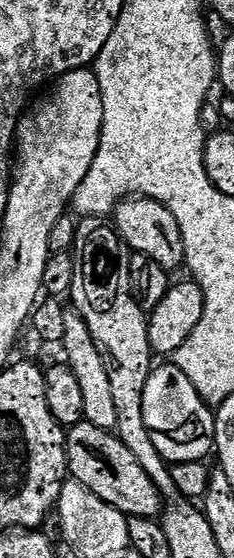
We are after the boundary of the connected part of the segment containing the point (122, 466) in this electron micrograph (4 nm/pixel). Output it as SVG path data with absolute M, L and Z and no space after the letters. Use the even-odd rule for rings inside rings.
M80 423L68 429L65 437L68 475L79 481L87 490L91 490L103 502L107 502L115 510L119 510L127 518L157 518L163 511L163 501L155 482L139 466L135 454L123 446L123 442L113 432L103 430L94 424Z

